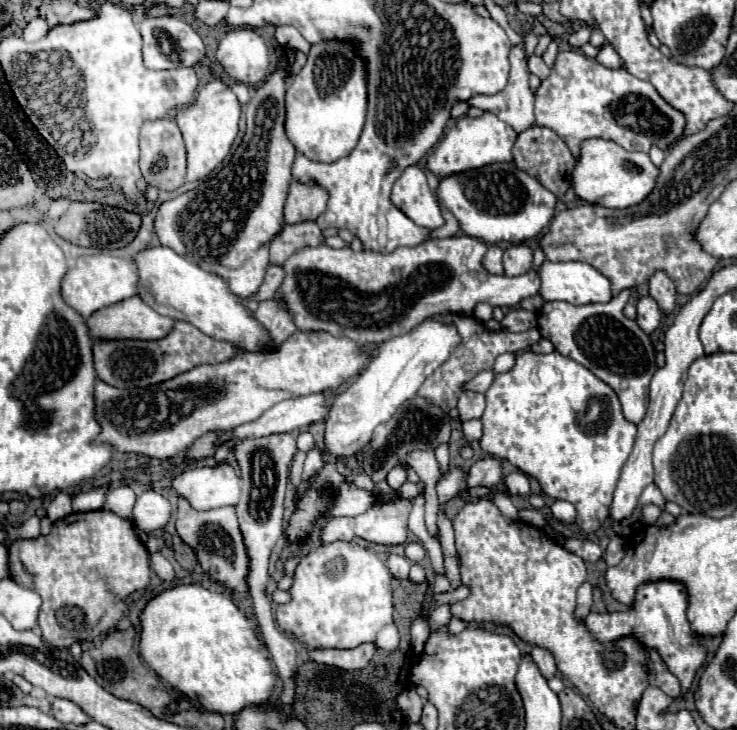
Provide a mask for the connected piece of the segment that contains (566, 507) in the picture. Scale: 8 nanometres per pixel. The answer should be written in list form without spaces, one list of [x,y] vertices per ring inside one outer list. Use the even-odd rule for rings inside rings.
[[[554,501],[550,509],[552,509],[552,515],[562,523],[574,523],[576,519],[576,509],[568,501]]]

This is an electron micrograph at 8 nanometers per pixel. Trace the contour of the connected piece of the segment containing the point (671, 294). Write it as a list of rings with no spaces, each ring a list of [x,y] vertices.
[[[656,271],[650,277],[650,297],[658,303],[664,315],[670,315],[676,307],[676,287],[666,273]]]

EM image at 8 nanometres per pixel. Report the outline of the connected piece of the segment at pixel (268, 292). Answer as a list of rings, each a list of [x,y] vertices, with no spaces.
[[[270,265],[268,271],[266,271],[266,281],[264,281],[260,293],[256,297],[252,297],[252,299],[254,301],[264,301],[264,299],[272,297],[276,293],[276,289],[280,287],[282,279],[284,279],[284,269],[280,265]]]

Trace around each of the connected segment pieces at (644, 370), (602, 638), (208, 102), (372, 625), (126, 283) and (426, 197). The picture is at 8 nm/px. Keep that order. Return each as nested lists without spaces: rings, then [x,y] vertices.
[[[624,291],[608,305],[572,305],[566,301],[548,301],[538,311],[538,329],[542,337],[554,343],[558,353],[578,361],[604,383],[608,383],[620,397],[624,417],[638,425],[648,409],[648,385],[656,371],[656,363],[654,347],[648,341],[648,335],[636,325],[636,321],[622,315],[628,297],[630,291]]]
[[[658,579],[658,581],[646,581],[646,583],[638,585],[634,603],[628,611],[624,611],[624,613],[590,613],[584,619],[584,625],[592,633],[592,637],[598,643],[602,643],[602,647],[604,647],[602,665],[608,671],[618,671],[626,663],[626,655],[616,649],[616,643],[624,637],[632,637],[644,649],[656,651],[662,657],[664,665],[678,677],[680,687],[682,687],[678,699],[682,699],[690,691],[694,677],[704,667],[706,655],[708,655],[708,649],[700,643],[698,633],[690,627],[686,609],[688,609],[688,591],[686,591],[684,583],[674,581],[674,579]]]
[[[210,79],[198,93],[198,99],[194,105],[184,107],[176,115],[178,127],[184,135],[186,153],[188,153],[188,173],[186,181],[200,181],[210,175],[210,171],[224,161],[228,155],[228,149],[232,147],[236,135],[238,135],[238,121],[240,121],[240,103],[236,95],[220,81]]]
[[[336,541],[332,545],[322,545],[316,551],[302,557],[302,561],[296,567],[294,583],[290,587],[290,603],[278,605],[276,609],[276,621],[278,627],[286,633],[296,635],[302,643],[308,647],[320,647],[320,649],[354,649],[362,643],[372,643],[376,639],[376,633],[392,621],[392,577],[384,565],[374,553],[368,549]]]
[[[86,255],[76,261],[76,267],[72,267],[62,285],[64,299],[68,305],[72,305],[84,319],[88,319],[98,309],[110,307],[118,301],[124,301],[138,293],[138,267],[132,259],[120,259],[112,255]]]
[[[416,165],[404,169],[402,177],[394,183],[390,199],[408,219],[412,219],[420,227],[438,229],[446,223],[428,187],[424,171]]]

